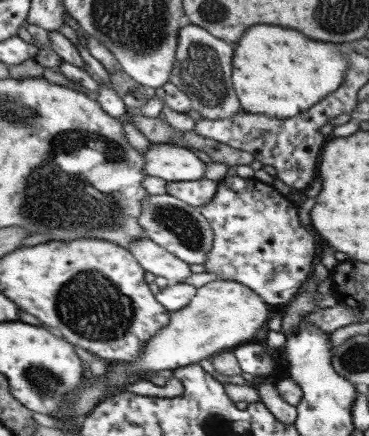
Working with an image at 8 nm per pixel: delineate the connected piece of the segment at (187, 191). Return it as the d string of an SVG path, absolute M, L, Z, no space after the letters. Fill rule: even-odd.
M202 178L165 184L166 194L193 207L200 207L213 198L216 182Z

